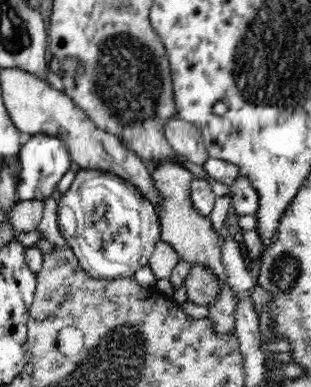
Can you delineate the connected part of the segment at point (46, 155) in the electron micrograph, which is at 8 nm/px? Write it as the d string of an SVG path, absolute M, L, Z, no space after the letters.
M44 132L26 136L19 154L21 182L16 189L16 202L29 198L44 200L50 196L62 175L69 169L71 161L68 145L60 137Z

